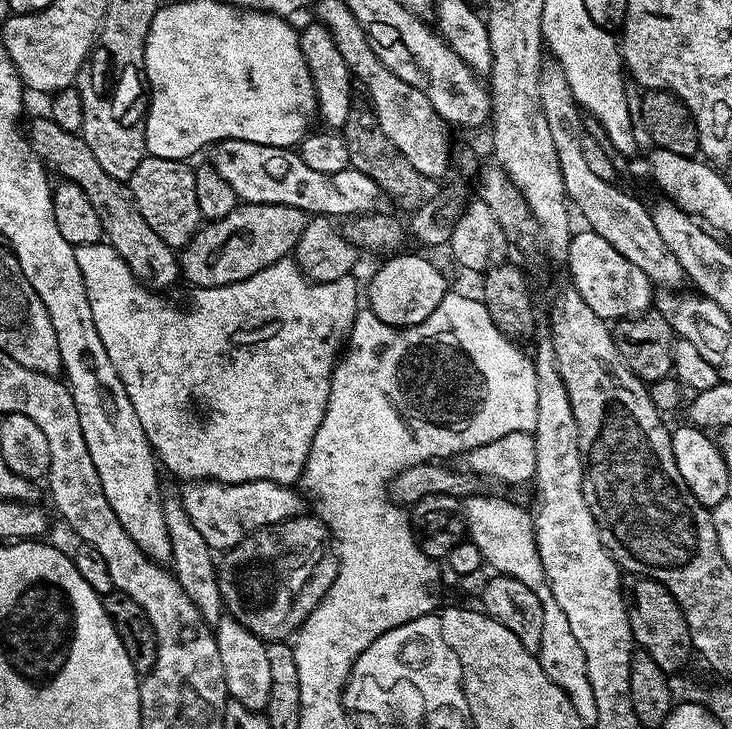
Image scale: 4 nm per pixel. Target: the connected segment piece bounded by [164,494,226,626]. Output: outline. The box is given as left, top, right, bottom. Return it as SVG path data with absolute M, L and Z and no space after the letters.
M179 495L164 496L164 513L166 514L166 528L172 542L171 567L174 569L176 580L182 586L182 590L194 602L194 606L200 611L201 621L205 625L214 626L226 615L222 590L220 589L220 573L218 560L214 555L214 549L202 538L202 534L190 522L190 514L186 514L183 499Z

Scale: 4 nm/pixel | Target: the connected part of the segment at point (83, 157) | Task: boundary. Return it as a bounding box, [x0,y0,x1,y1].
[26,118,181,290]

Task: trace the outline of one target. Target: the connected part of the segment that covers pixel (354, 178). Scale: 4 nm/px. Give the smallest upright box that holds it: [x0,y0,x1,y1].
[211,140,382,218]

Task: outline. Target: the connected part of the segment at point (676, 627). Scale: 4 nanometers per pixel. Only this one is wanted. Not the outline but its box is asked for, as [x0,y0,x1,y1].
[626,578,694,673]

